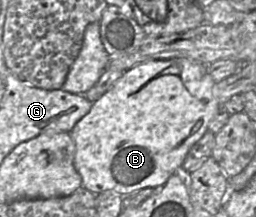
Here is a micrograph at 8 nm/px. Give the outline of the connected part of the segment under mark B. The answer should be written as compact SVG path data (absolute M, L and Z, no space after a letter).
M187 58L148 60L125 71L112 88L106 91L92 104L92 108L88 114L76 123L70 133L76 147L74 167L81 176L81 187L94 194L111 191L121 196L126 196L141 189L164 186L170 176L173 175L179 167L182 167L190 148L209 131L209 123L213 120L220 105L213 93L214 86L215 82L207 70L207 65Z

